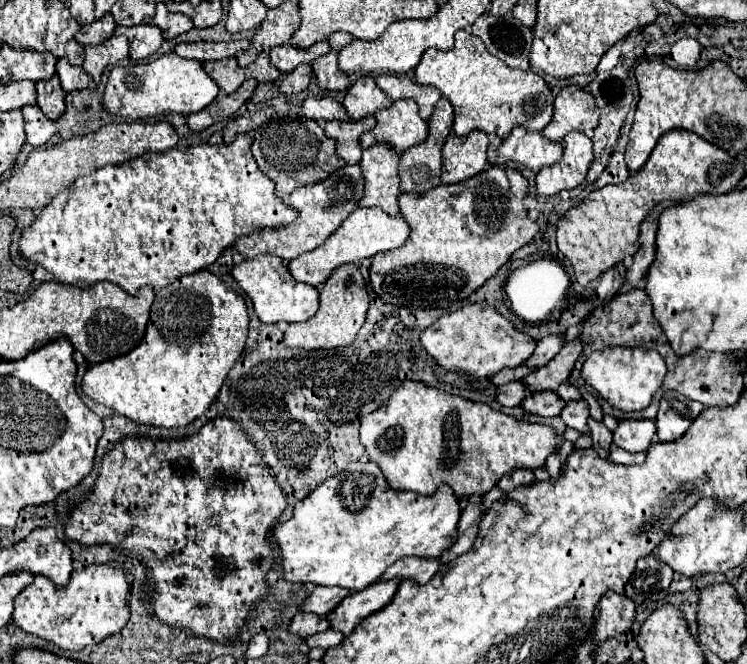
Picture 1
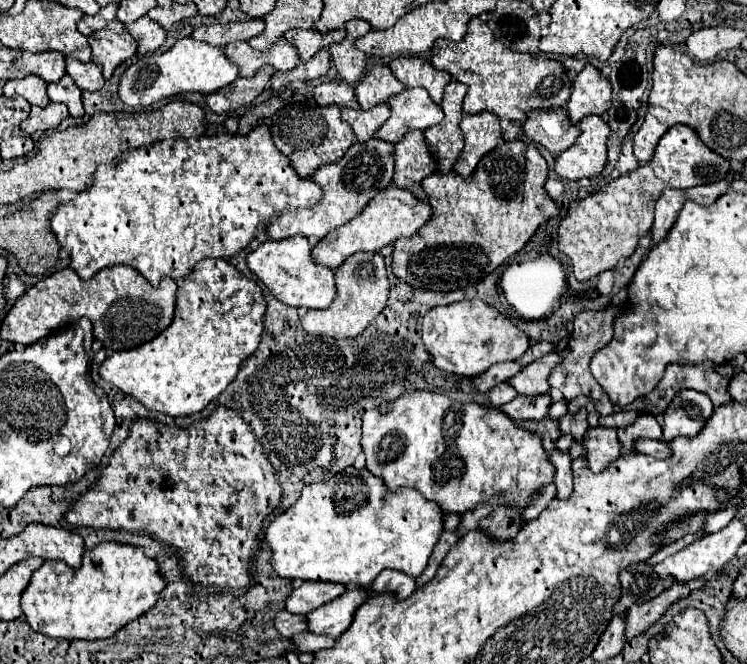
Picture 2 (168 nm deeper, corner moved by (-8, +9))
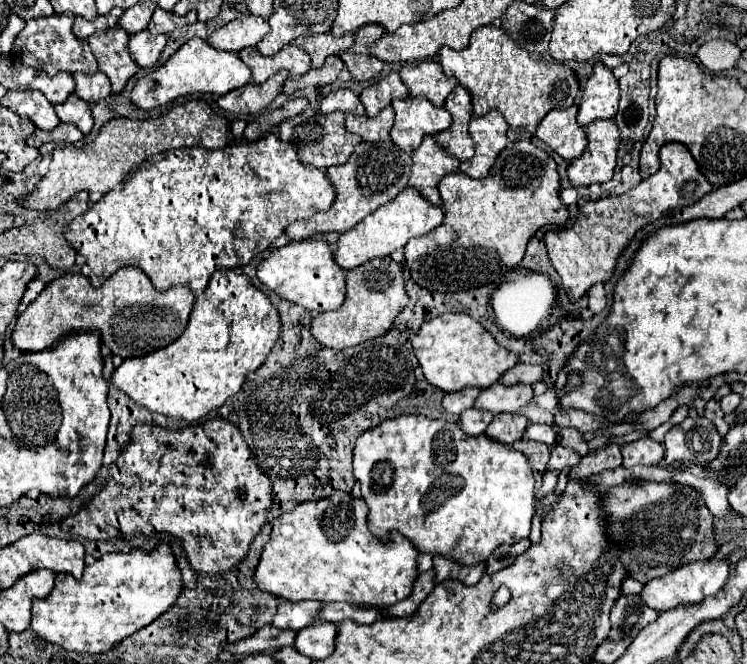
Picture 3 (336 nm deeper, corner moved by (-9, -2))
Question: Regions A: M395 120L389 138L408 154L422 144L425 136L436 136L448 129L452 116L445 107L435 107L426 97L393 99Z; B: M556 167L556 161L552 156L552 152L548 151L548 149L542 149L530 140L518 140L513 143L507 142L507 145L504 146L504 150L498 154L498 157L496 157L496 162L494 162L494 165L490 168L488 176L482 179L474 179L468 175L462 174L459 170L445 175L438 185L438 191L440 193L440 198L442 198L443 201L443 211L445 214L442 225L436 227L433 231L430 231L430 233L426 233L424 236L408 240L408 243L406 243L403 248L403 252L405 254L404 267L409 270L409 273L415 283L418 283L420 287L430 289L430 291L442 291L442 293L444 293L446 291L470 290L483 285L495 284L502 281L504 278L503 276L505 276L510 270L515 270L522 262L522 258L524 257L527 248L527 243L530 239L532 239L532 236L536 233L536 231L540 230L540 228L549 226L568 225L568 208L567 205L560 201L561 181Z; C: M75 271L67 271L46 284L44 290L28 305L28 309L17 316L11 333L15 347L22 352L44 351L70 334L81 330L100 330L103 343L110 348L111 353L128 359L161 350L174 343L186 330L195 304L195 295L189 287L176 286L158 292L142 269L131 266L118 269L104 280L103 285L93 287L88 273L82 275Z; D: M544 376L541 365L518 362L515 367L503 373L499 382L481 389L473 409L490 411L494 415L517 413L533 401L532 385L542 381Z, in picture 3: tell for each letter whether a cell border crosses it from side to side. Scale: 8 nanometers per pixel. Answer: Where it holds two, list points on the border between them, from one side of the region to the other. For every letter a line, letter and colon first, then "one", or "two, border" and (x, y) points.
A: one
B: one
C: one
D: two, border (499, 382), (506, 386), (518, 383), (531, 386)

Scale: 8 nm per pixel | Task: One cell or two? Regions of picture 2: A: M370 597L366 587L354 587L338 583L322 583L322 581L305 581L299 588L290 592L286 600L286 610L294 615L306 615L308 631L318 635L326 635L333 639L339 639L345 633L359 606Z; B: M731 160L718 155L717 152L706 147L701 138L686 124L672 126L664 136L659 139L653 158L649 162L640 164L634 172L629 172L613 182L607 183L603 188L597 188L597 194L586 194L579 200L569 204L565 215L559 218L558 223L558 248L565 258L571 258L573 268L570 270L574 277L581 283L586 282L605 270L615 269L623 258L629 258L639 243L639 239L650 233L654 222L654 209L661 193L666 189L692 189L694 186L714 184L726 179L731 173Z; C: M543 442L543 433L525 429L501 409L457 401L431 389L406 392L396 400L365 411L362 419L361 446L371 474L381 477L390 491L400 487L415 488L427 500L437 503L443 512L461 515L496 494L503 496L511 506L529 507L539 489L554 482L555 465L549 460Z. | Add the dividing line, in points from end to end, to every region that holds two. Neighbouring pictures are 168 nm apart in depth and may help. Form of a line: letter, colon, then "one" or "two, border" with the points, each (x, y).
A: two, border (349, 586), (337, 597), (305, 614)
B: one
C: one

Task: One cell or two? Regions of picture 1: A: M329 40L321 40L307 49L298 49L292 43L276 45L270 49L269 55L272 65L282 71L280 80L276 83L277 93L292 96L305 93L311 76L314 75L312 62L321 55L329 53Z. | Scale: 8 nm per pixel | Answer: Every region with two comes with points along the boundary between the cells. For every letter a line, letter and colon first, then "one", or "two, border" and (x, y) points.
A: two, border (311, 64), (309, 62), (302, 62), (292, 70), (282, 74)

